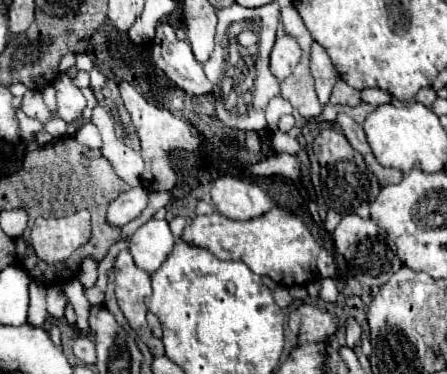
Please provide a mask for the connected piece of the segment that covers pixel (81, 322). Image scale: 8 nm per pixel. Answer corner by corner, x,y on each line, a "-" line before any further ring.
71,277
69,281
63,283
63,293
69,297
71,305
75,307
75,313
77,313
77,327
79,329
89,329
87,325
87,317
89,317
89,307
91,303
87,301
85,293
83,293
83,285
79,283
77,277

